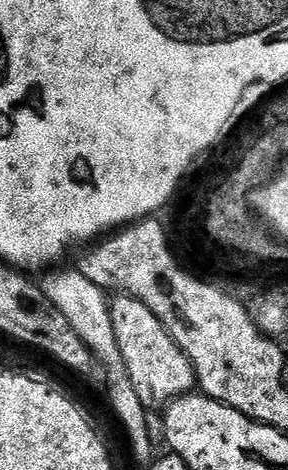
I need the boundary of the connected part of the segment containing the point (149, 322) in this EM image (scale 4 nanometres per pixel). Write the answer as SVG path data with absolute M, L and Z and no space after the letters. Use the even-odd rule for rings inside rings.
M126 294L116 295L110 301L110 306L113 334L117 334L121 358L125 358L125 366L129 370L133 390L137 390L137 398L141 398L147 409L162 410L177 398L194 393L197 385L191 362L173 342L165 326L157 322L153 310Z

